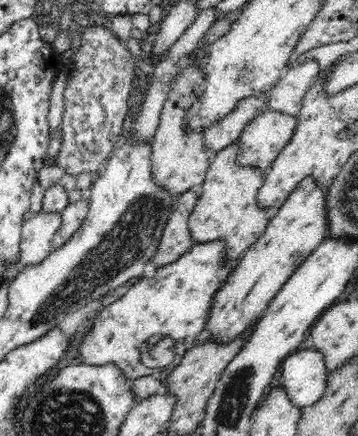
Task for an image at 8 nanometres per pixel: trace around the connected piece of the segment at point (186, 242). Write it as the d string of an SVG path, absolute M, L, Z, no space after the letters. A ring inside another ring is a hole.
M188 190L181 195L179 202L173 205L172 215L162 232L161 242L151 259L152 263L160 266L168 265L196 245L189 228L189 221L198 198L196 192Z

